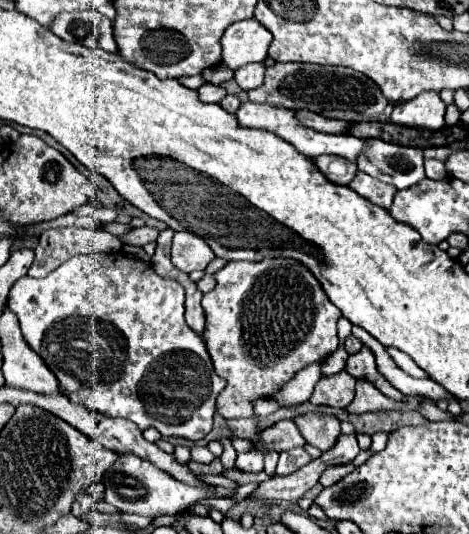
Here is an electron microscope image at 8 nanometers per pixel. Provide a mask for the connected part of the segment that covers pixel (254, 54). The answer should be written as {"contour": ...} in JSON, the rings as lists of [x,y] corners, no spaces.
{"contour":[[[256,18],[234,22],[222,36],[222,64],[236,70],[250,62],[262,62],[270,42],[272,34]]]}

